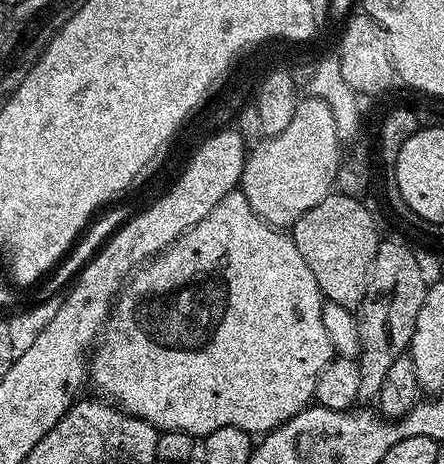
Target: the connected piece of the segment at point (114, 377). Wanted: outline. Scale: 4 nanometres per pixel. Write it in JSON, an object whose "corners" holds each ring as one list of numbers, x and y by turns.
{"corners":[[237,191,226,195,226,199,222,199,222,203,218,203,218,207,214,207,210,215,206,215,206,219,190,227,171,247,165,249,163,261,164,266,152,263,147,267,137,268,113,304,106,335,101,336,90,357,90,385,100,392,97,394,101,398,115,403,125,413,150,423,157,431,182,431,197,439,218,431,218,427,238,427,253,435,271,433,313,404,316,380,320,378,321,371,332,362,334,354,326,335,326,326,322,323,325,300,314,275,310,275,310,267,306,267,306,259,298,255,298,247,294,247,289,234,264,222,252,210,246,195]]}

